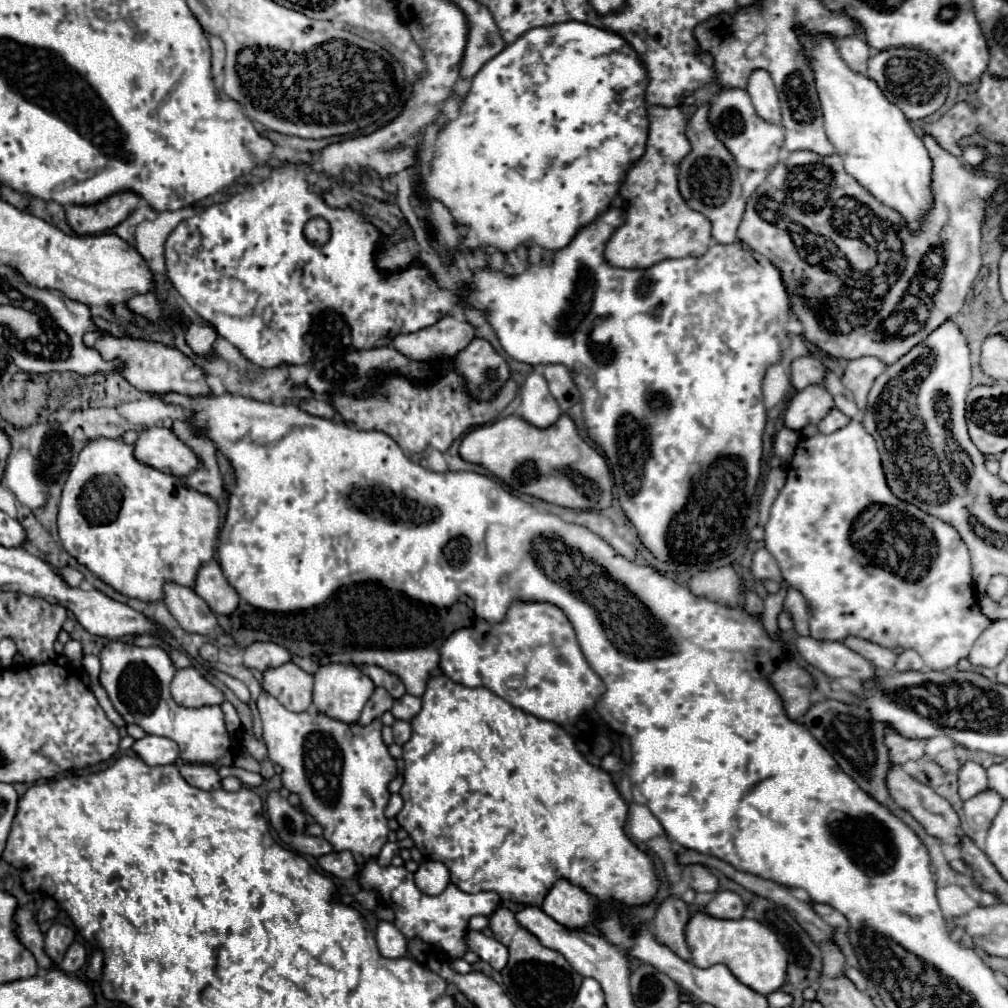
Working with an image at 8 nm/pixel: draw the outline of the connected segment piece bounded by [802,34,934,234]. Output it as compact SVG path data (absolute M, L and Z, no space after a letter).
M804 36L804 48L812 58L816 90L822 102L826 134L836 152L844 158L844 168L858 180L878 202L896 210L906 220L910 234L920 234L920 220L932 210L932 160L930 154L898 106L886 100L874 80L856 74L840 58L832 38Z

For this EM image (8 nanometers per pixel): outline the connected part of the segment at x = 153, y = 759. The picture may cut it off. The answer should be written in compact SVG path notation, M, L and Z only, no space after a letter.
M146 736L142 740L136 740L132 750L148 764L148 766L160 766L160 764L174 764L178 760L178 744L172 738L166 736Z

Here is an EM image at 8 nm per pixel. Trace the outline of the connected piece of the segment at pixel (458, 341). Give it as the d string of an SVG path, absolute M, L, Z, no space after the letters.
M444 316L436 324L412 334L394 338L394 348L412 360L438 360L454 356L474 340L474 328L454 316Z

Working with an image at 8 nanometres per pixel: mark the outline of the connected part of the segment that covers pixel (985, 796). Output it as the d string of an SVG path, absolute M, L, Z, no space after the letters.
M986 790L970 800L964 802L964 816L968 826L978 832L978 830L988 830L992 820L996 818L998 810L1002 806L1002 798L994 790Z

